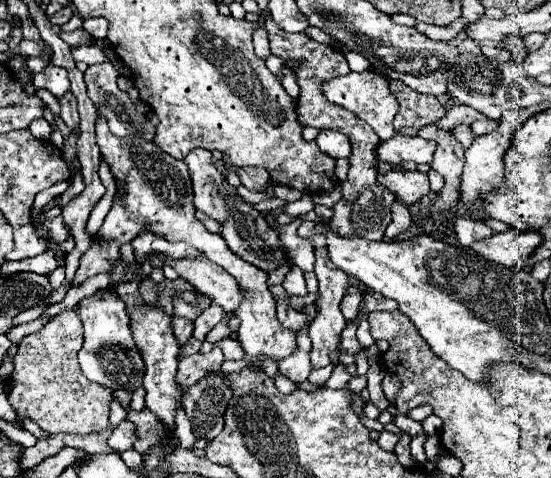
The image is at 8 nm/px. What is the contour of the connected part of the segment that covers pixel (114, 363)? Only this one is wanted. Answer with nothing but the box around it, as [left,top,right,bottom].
[77,289,145,391]

